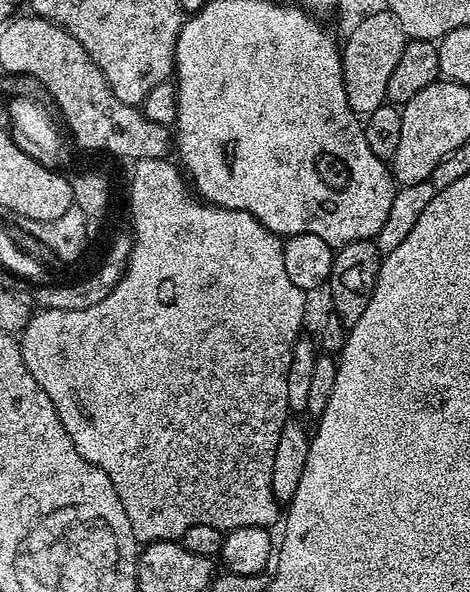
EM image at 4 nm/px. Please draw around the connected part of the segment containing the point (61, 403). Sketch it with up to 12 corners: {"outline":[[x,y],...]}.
{"outline":[[148,166],[26,370],[137,541],[271,529],[306,294]]}

